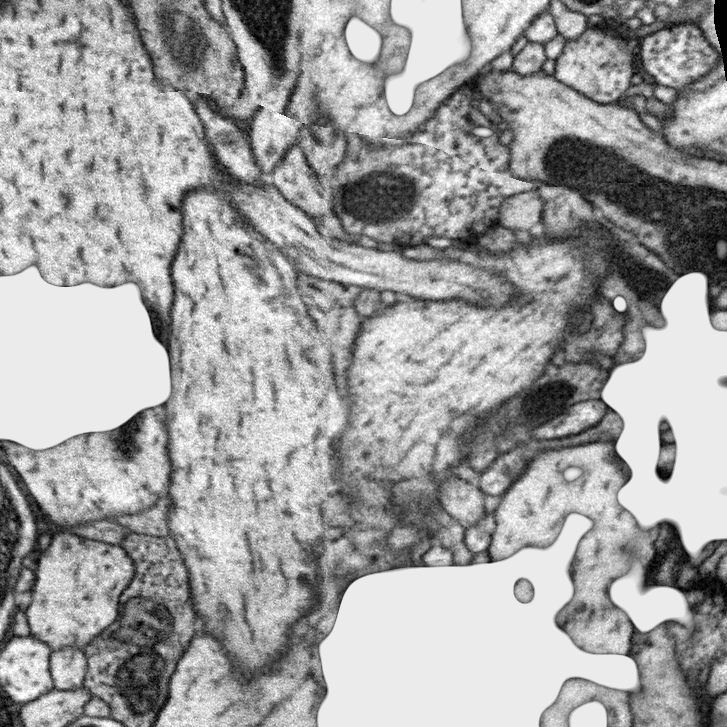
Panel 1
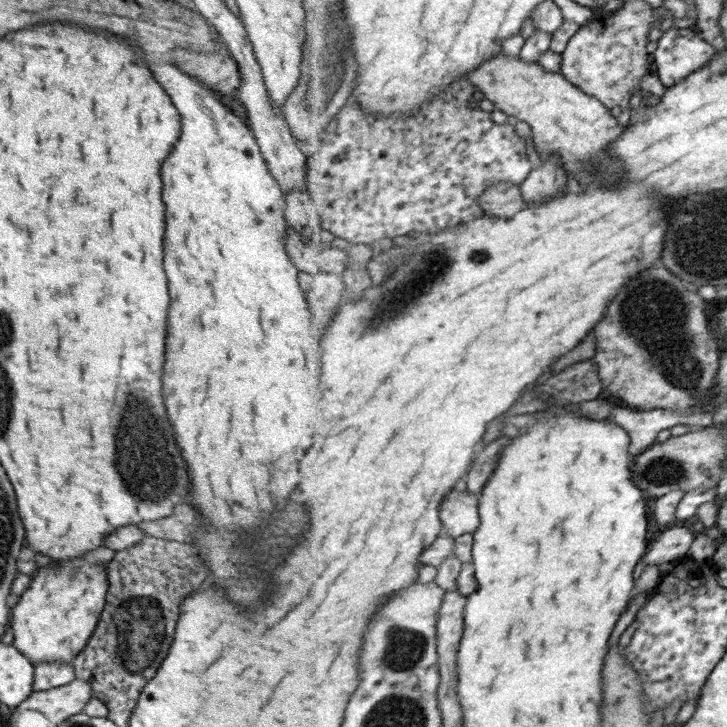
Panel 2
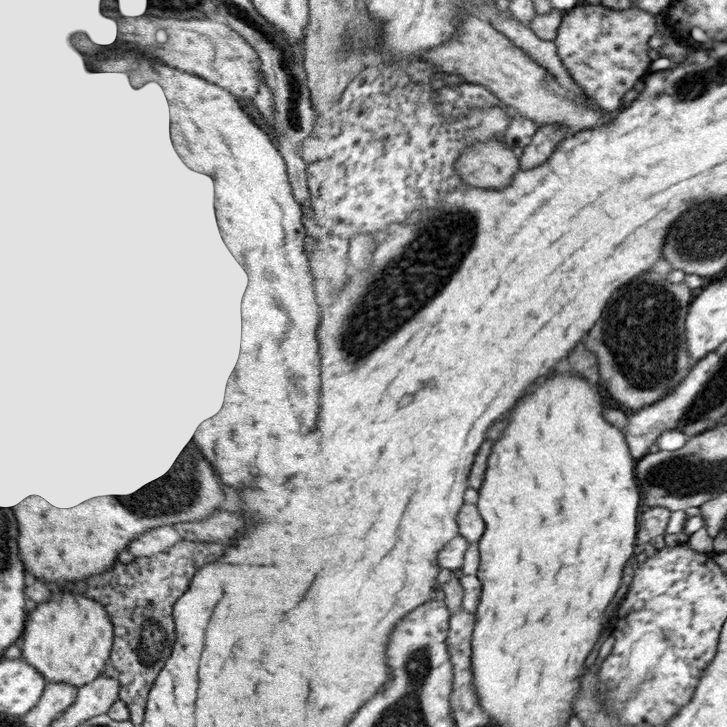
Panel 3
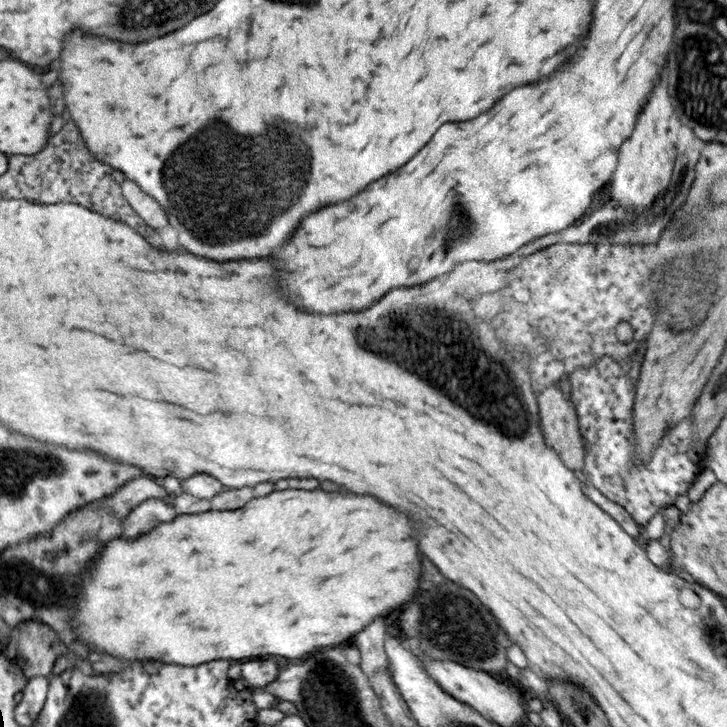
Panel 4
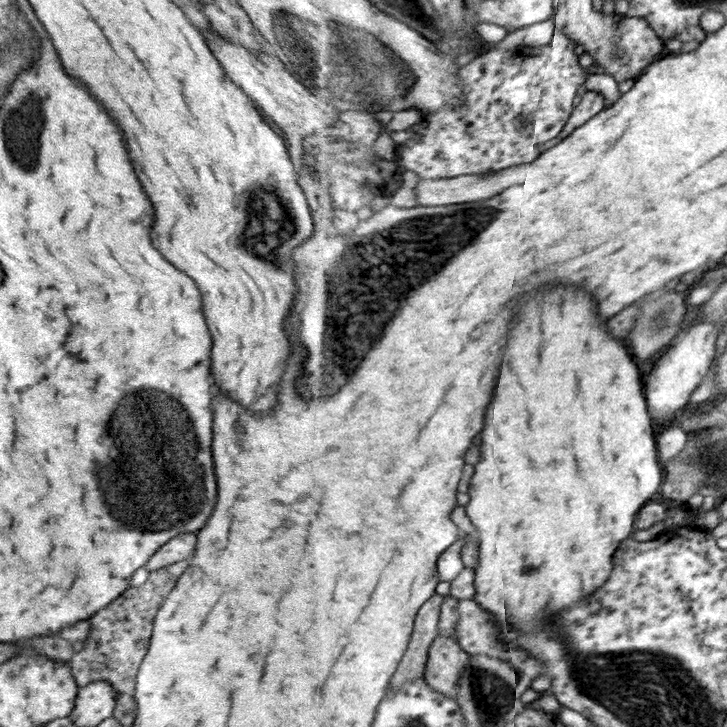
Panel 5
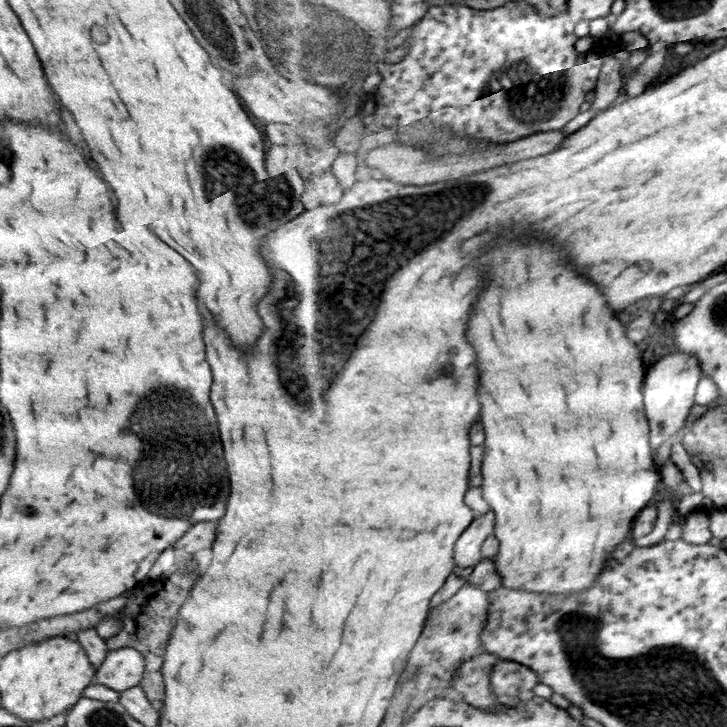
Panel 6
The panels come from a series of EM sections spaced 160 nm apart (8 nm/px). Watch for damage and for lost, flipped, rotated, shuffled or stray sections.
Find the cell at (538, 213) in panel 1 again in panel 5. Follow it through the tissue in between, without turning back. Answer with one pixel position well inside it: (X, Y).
(454, 191)

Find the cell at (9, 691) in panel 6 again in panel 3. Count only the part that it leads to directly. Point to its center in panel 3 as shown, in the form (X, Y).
(71, 642)

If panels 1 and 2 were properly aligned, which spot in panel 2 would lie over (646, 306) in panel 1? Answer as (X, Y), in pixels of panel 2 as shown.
(635, 304)

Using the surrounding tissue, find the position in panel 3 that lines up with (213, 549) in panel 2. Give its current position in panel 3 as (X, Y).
(216, 550)

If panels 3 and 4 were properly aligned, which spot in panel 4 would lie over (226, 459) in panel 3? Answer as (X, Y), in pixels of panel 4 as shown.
(261, 257)

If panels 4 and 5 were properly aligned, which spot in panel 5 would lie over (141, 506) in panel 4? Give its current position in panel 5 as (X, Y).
(450, 616)

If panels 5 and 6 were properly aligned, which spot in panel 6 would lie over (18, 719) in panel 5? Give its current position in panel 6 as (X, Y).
(33, 684)

